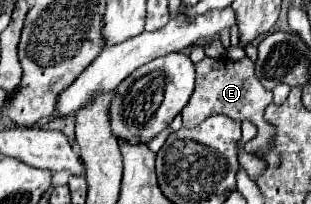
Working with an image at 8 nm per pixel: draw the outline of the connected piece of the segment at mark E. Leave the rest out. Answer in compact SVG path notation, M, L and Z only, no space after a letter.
M203 57L199 63L195 63L197 69L197 83L195 93L191 97L191 103L183 109L183 127L197 127L199 121L205 121L211 115L227 115L237 121L251 121L257 127L257 135L246 145L244 150L248 153L255 151L271 150L275 128L267 125L264 119L265 109L269 103L273 103L273 93L261 87L253 73L253 61L241 59L241 61L229 61L229 59L211 59Z

